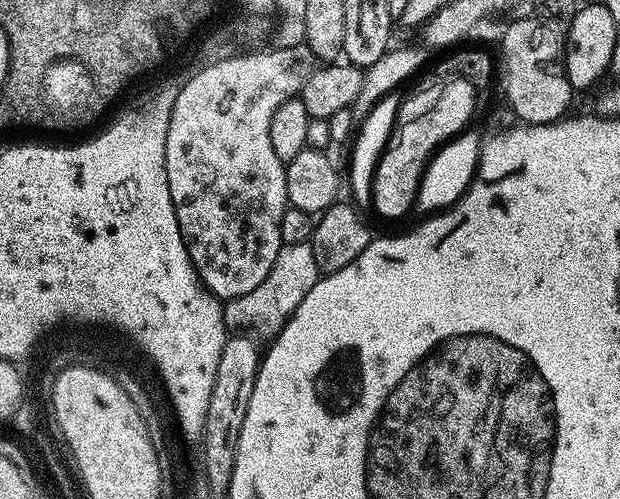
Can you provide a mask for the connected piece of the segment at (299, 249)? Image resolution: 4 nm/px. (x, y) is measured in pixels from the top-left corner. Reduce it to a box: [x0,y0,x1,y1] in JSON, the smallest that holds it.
[223,243,320,328]

